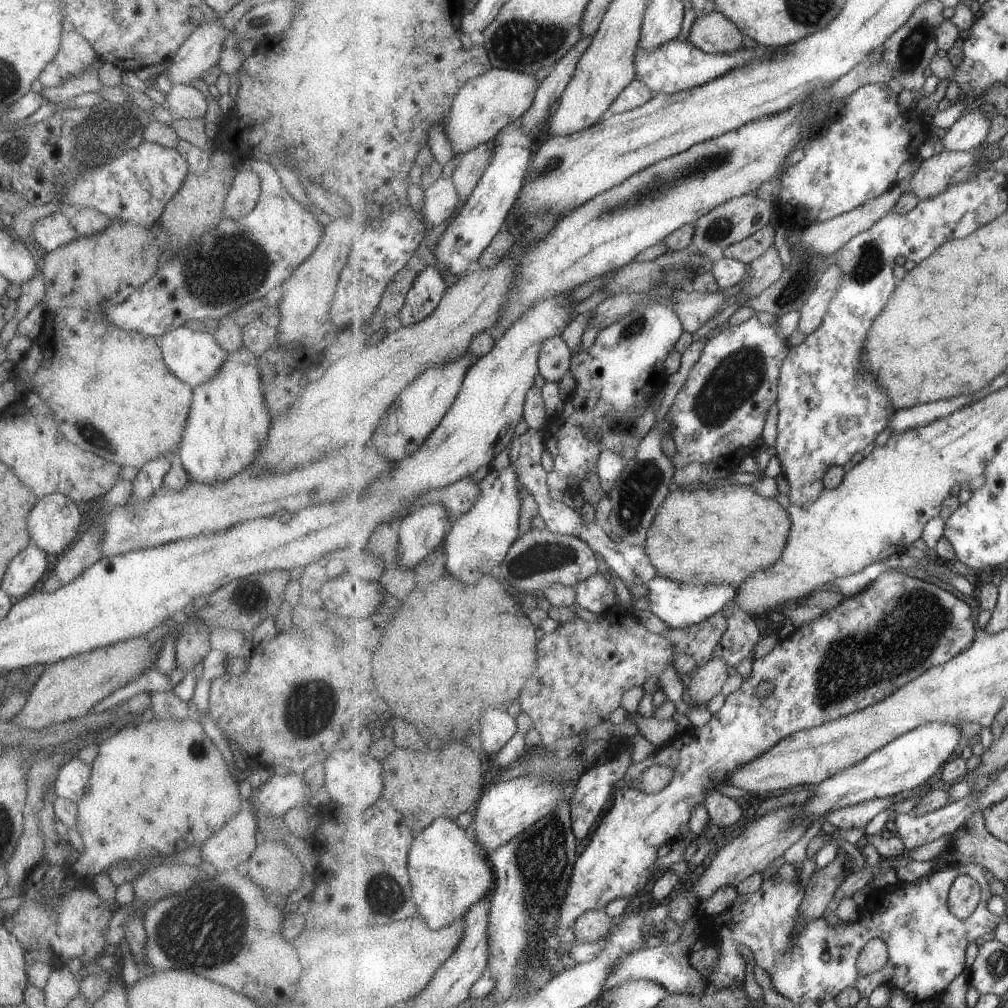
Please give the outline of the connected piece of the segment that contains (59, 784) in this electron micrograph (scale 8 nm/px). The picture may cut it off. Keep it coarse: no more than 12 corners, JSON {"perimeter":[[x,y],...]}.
{"perimeter":[[78,756],[62,765],[56,795],[77,803],[91,764]]}

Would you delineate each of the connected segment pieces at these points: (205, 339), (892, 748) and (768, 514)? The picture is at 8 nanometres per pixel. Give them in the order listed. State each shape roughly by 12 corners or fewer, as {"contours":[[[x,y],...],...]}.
{"contours":[[[209,333],[162,338],[170,371],[191,387],[212,380],[228,353]],[[933,722],[814,787],[803,821],[921,788],[956,756]],[[752,485],[675,487],[660,577],[740,587],[780,560],[789,509]]]}

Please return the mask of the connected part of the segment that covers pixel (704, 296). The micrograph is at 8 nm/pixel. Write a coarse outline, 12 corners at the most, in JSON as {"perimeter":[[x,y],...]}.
{"perimeter":[[677,292],[677,313],[694,334],[724,302],[717,293]]}

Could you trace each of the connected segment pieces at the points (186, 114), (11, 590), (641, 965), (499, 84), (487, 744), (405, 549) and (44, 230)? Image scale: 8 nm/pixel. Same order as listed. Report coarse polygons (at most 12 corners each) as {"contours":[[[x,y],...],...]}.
{"contours":[[[174,85],[166,95],[174,119],[208,110],[200,85]],[[30,543],[8,566],[2,588],[12,600],[34,593],[50,571]],[[699,914],[674,944],[642,947],[609,974],[604,992],[652,981],[670,994],[705,995],[688,952],[706,933]],[[492,67],[456,97],[457,154],[497,137],[534,106],[535,73]],[[508,711],[484,712],[484,748],[499,754],[517,735]],[[429,505],[401,525],[399,563],[414,569],[445,544],[451,516]],[[60,211],[38,219],[36,246],[43,254],[81,234]]]}

